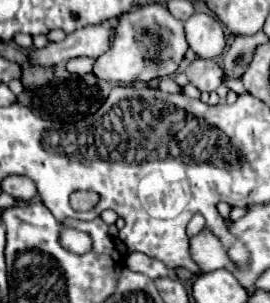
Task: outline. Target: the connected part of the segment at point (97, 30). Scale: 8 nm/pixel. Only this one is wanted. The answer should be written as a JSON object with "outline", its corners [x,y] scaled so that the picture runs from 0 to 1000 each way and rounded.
{"outline":[[[352,79],[248,112],[248,132],[196,139],[159,165],[137,165],[115,198],[144,198],[144,211],[226,211],[278,185],[337,185],[359,191],[404,165],[419,132],[419,92]]]}

